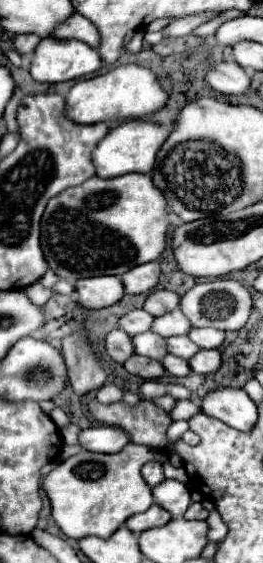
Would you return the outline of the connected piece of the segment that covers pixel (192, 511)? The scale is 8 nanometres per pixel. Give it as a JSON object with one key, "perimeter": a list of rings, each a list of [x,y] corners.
{"perimeter":[[[193,502],[187,508],[187,512],[183,514],[183,518],[187,518],[187,520],[207,520],[207,516],[209,516],[209,512],[201,506],[201,502]]]}

